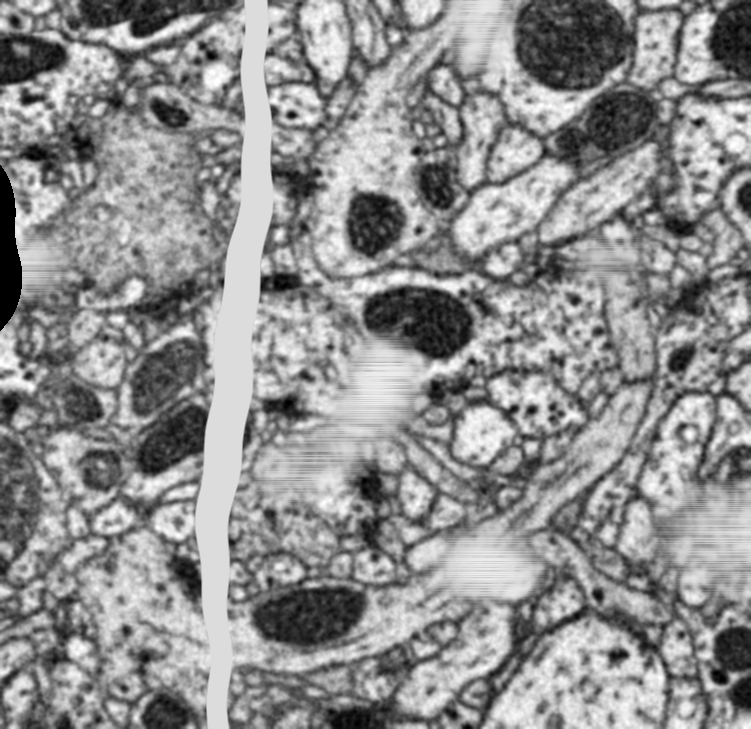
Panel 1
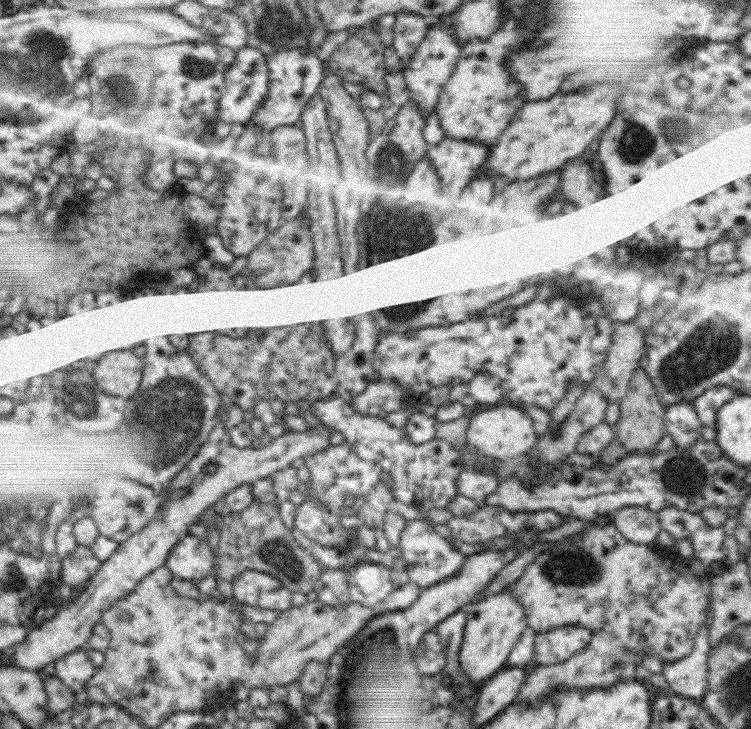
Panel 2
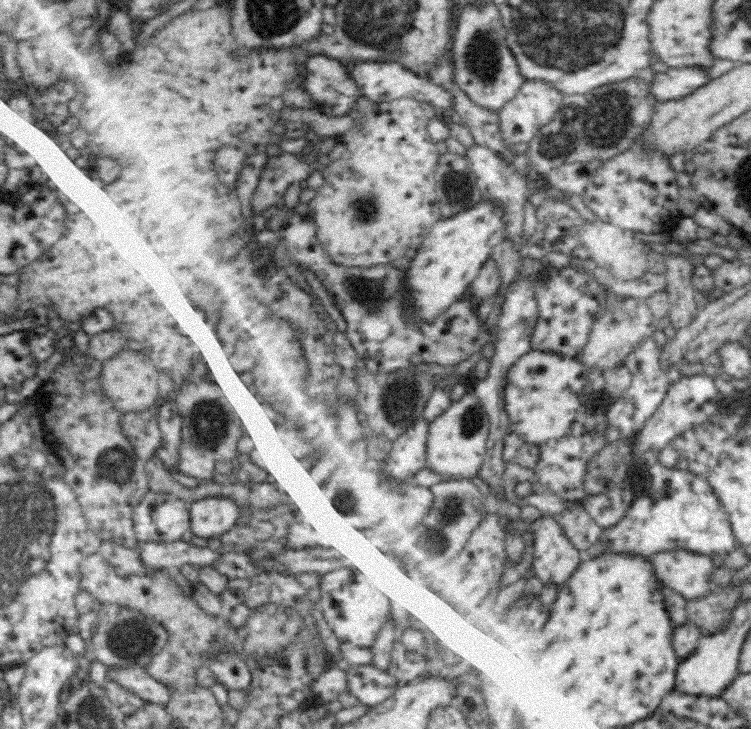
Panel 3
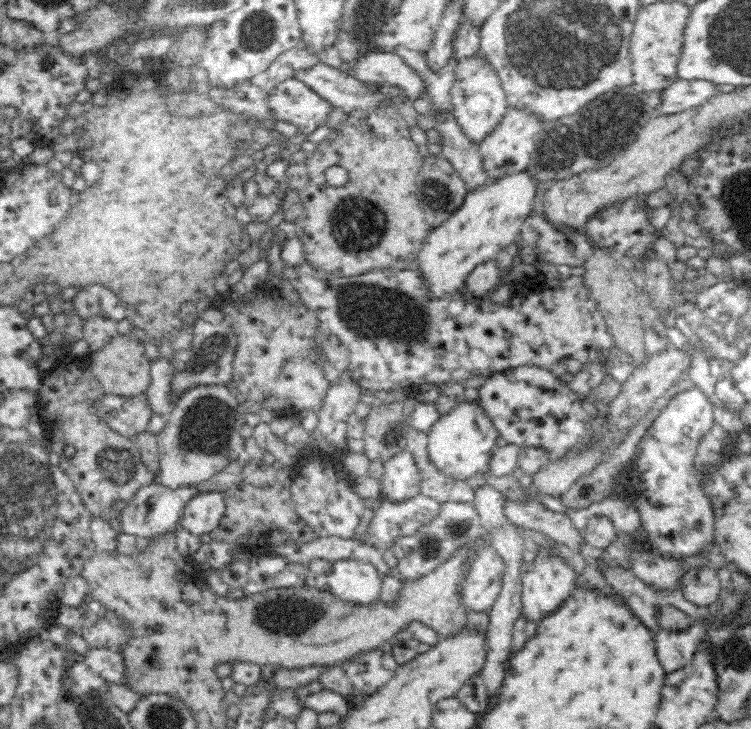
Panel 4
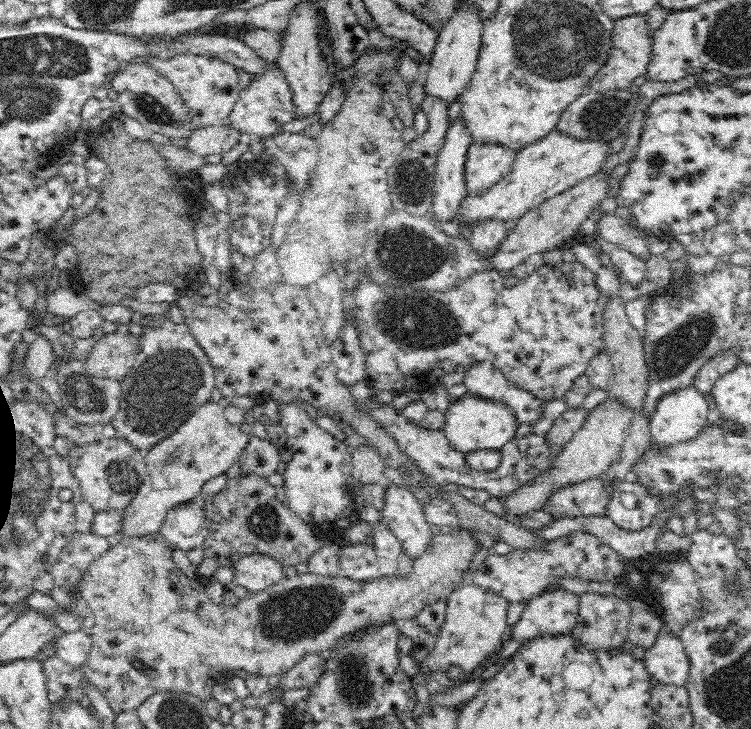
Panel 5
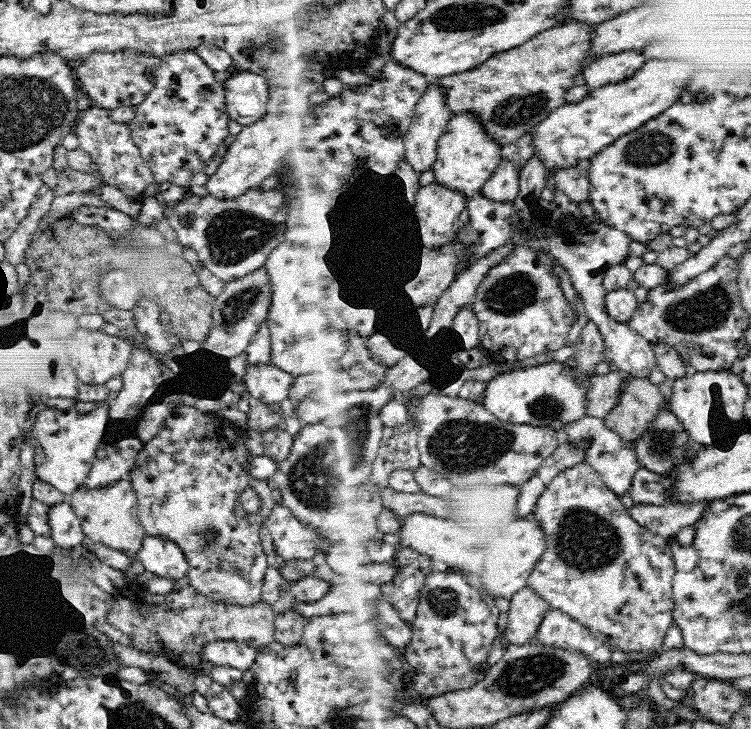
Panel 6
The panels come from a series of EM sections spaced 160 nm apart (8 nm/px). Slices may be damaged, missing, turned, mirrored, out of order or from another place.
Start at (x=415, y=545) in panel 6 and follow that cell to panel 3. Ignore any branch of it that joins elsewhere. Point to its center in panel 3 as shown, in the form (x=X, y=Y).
(x=408, y=456)

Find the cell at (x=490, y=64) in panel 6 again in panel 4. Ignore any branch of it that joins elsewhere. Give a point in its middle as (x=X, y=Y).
(x=658, y=41)

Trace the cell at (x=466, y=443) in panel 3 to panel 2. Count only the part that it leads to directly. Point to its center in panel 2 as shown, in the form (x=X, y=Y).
(x=504, y=433)

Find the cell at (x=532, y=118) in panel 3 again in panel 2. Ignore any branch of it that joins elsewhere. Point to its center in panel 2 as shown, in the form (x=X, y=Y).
(x=460, y=160)

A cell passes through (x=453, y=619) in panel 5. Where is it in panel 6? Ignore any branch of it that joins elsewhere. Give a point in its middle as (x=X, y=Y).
(x=511, y=553)

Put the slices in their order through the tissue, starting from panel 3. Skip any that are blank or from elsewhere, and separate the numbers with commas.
3, 4, 1, 5, 2, 6

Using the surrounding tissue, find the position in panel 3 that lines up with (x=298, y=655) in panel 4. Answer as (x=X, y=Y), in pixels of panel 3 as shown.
(x=294, y=669)

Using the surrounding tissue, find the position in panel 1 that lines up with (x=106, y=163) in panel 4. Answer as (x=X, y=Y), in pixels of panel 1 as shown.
(x=103, y=163)

